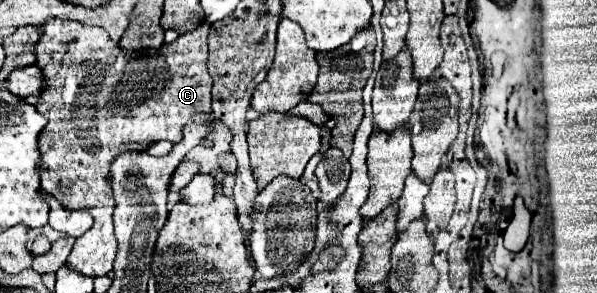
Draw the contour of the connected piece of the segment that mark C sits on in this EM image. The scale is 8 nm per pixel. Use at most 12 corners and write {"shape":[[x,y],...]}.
{"shape":[[51,19],[35,47],[41,189],[93,215],[113,269],[111,161],[211,115],[209,23],[157,51]]}

